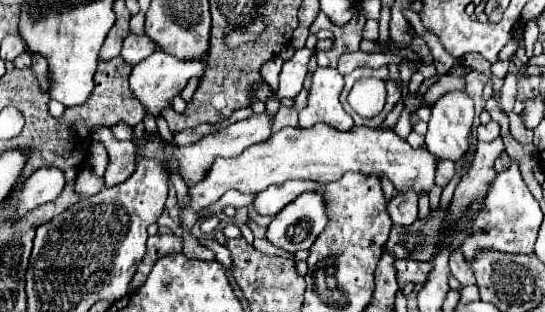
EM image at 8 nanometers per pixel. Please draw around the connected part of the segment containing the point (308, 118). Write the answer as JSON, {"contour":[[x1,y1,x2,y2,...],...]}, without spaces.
{"contour":[[317,68,311,78,307,108,299,112,299,126,311,128,317,122,327,122,339,130,351,130,353,118,339,102,341,90,343,74,339,74,337,68]]}

